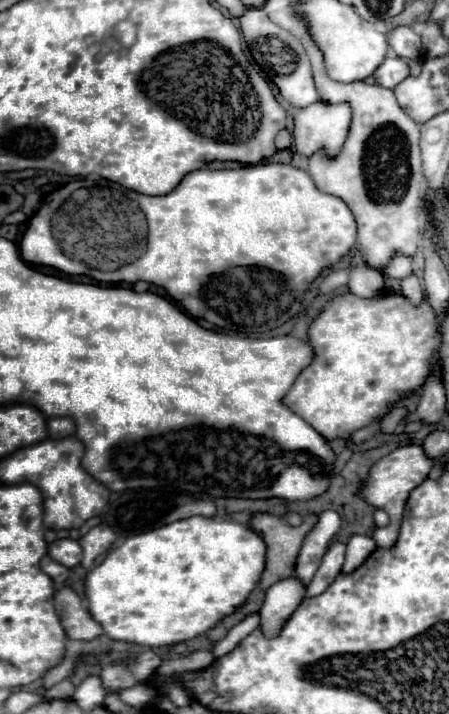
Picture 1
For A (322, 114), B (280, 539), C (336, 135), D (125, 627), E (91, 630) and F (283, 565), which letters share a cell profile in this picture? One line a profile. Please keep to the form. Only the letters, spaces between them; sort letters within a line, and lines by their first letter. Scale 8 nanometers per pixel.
A C
B F
D
E

